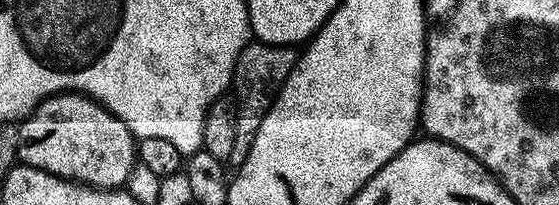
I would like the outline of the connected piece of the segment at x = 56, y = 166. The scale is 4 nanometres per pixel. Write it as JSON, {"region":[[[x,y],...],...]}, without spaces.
{"region":[[[56,93],[46,101],[40,101],[33,112],[17,125],[19,131],[18,162],[42,169],[64,181],[76,181],[78,185],[90,185],[93,189],[121,189],[126,184],[134,165],[137,164],[137,141],[133,133],[111,111],[86,97],[84,93]]]}

